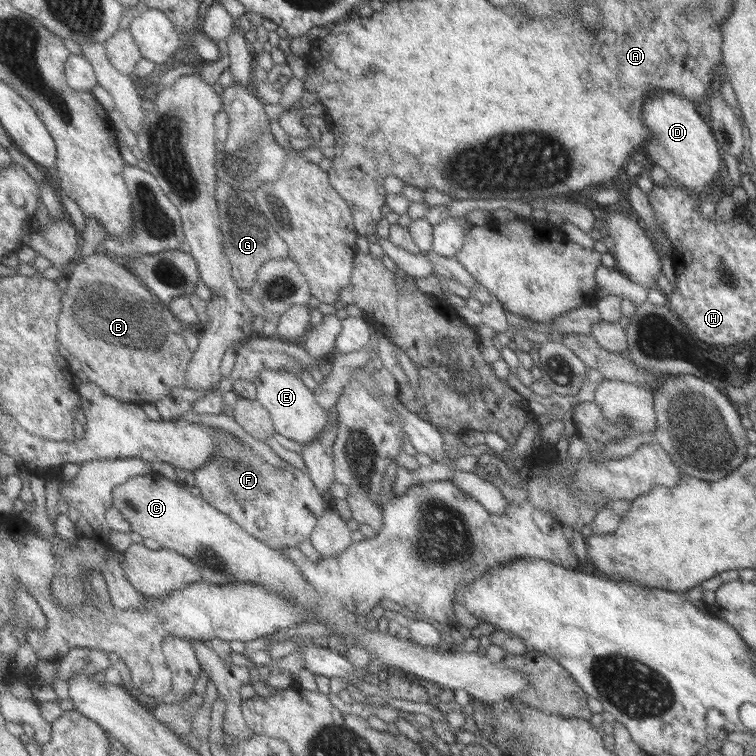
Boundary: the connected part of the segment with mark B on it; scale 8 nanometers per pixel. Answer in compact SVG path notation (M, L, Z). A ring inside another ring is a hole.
M100 251L72 265L67 280L68 285L63 295L63 312L58 322L58 340L80 362L91 383L98 384L111 397L139 406L156 404L165 396L169 396L174 388L186 387L189 383L187 367L191 363L194 350L183 336L185 326L128 265L113 262L104 251Z

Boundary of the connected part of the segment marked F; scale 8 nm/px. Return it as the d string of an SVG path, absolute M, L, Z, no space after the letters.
M219 432L218 440L219 455L211 459L207 466L199 467L199 470L193 472L200 496L271 548L297 548L301 542L310 540L315 521L325 508L325 502L321 498L311 498L311 477L296 467L291 466L291 470L287 470L287 467L280 468L279 464L268 464L263 456L255 455L247 445L239 445L231 433Z

